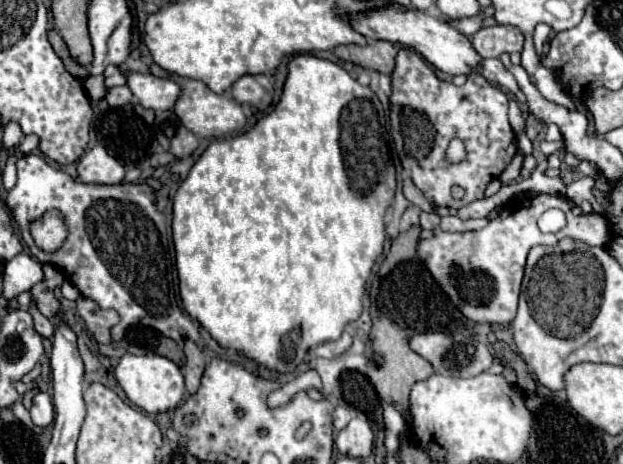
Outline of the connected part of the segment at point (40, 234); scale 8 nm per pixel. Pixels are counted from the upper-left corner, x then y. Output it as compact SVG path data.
M58 211L44 213L38 221L30 223L30 235L34 243L46 253L58 251L66 241L66 233L68 233L66 221Z

